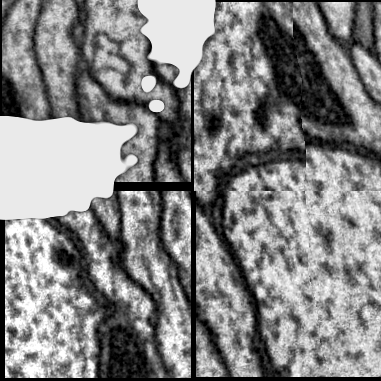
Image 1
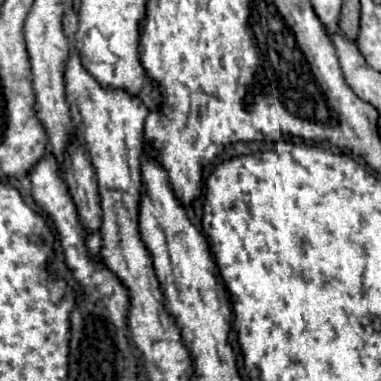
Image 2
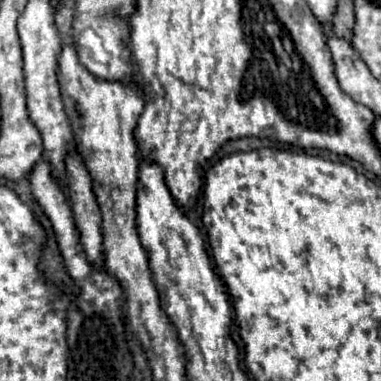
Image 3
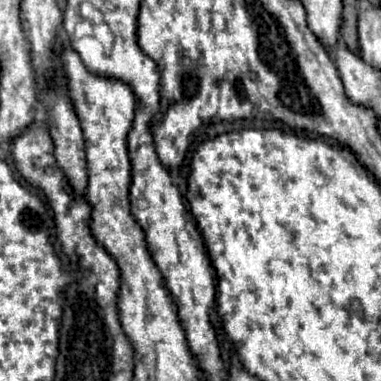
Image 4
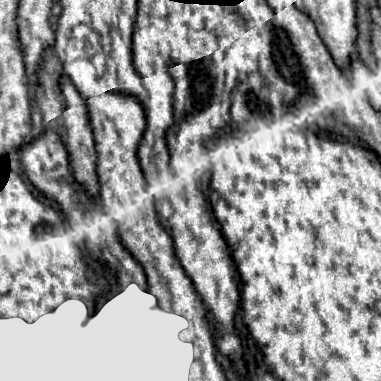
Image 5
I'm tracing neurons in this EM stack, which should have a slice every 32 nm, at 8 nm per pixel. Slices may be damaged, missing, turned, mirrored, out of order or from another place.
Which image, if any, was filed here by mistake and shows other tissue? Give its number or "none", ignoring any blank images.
none

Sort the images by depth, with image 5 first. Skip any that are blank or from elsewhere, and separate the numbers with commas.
5, 4, 1, 2, 3

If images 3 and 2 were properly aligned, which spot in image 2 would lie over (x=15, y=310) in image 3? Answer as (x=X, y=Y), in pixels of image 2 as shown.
(x=15, y=311)

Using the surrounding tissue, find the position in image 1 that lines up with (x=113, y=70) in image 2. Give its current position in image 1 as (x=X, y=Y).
(x=124, y=78)

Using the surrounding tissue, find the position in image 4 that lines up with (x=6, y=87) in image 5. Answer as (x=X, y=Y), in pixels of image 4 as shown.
(x=13, y=64)

